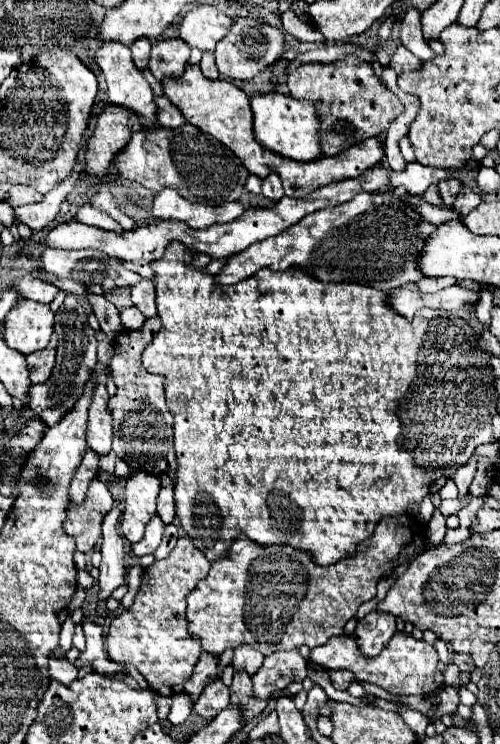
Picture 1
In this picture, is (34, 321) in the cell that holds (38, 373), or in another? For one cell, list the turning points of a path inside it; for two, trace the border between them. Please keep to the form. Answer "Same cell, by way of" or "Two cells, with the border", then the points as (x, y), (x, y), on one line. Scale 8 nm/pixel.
Two cells, with the border (26, 357), (32, 354), (32, 352), (37, 352), (38, 350), (45, 350), (48, 347), (50, 340)

